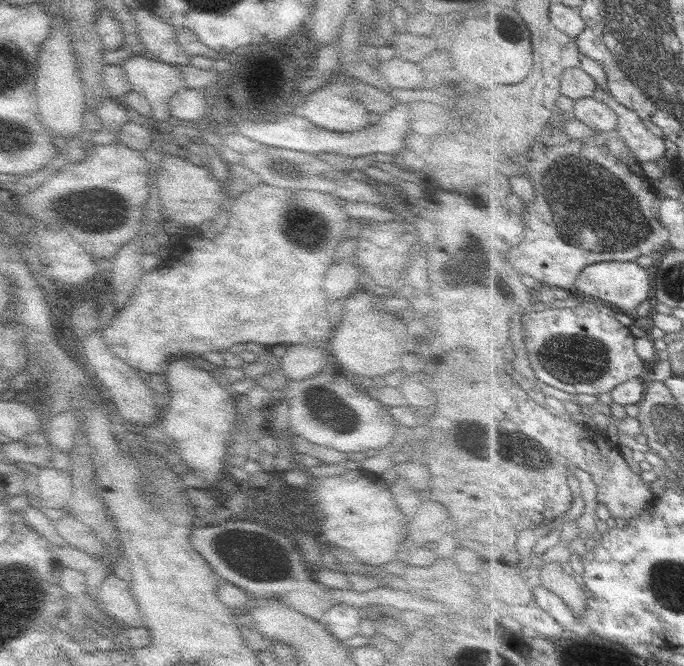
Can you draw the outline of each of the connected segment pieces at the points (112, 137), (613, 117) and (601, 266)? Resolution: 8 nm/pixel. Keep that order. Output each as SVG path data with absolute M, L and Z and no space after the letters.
M107 97L99 102L95 112L101 118L101 129L94 132L95 145L113 144L118 140L120 129L130 121L128 110L120 105L119 101Z
M595 97L577 100L570 116L599 132L610 132L619 127L619 114L608 102Z
M606 261L597 262L587 266L575 284L579 294L588 300L588 296L593 300L606 300L605 304L610 304L619 312L635 312L640 304L644 304L650 298L652 292L652 278L650 278L648 268L642 268L640 264L634 262Z

